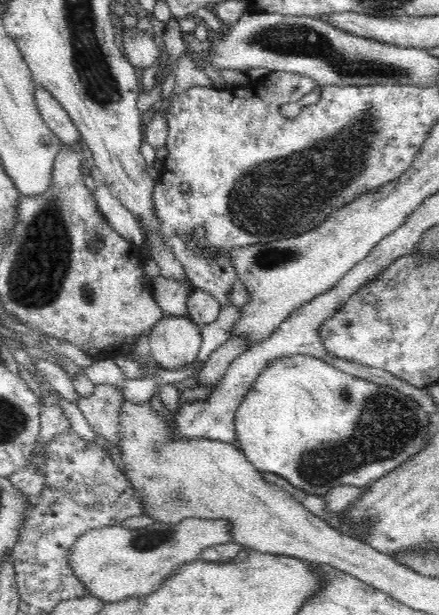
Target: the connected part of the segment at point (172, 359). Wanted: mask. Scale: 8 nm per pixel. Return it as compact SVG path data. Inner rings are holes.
M164 317L150 334L151 356L165 375L197 360L202 328L186 317Z

